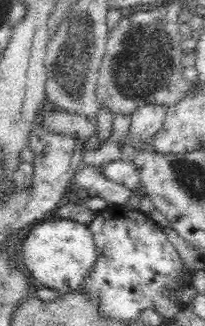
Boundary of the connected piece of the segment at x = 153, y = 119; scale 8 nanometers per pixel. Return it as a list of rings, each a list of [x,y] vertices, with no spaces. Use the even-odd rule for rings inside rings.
[[[150,103],[138,107],[131,114],[132,123],[124,143],[136,149],[149,149],[148,139],[159,129],[162,129],[166,119],[165,113],[166,106],[159,103]]]

